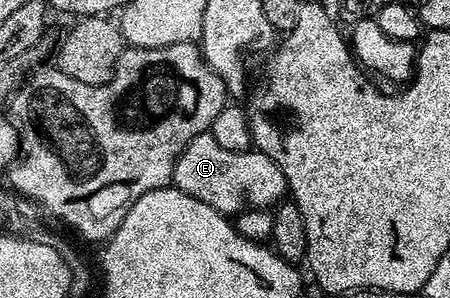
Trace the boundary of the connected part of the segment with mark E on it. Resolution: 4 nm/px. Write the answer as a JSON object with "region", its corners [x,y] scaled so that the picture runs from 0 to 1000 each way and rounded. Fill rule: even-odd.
{"region":[[[469,440],[451,443],[433,456],[427,473],[404,503],[404,517],[391,537],[382,574],[382,617],[398,644],[422,651],[422,664],[440,664],[440,678],[458,678],[476,705],[484,705],[496,725],[522,732],[533,711],[551,698],[593,698],[624,681],[640,644],[640,614],[609,530],[596,523],[593,507],[553,503],[531,510],[529,503],[502,503],[476,477]]]}

